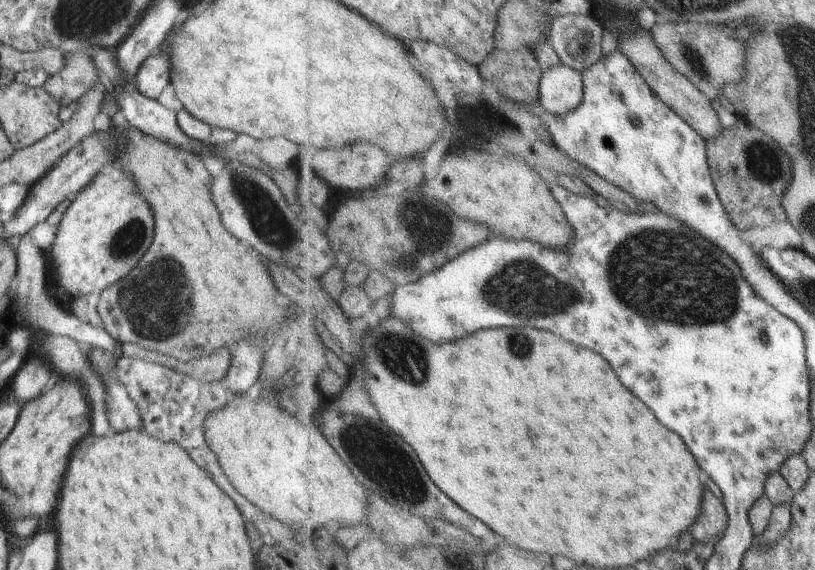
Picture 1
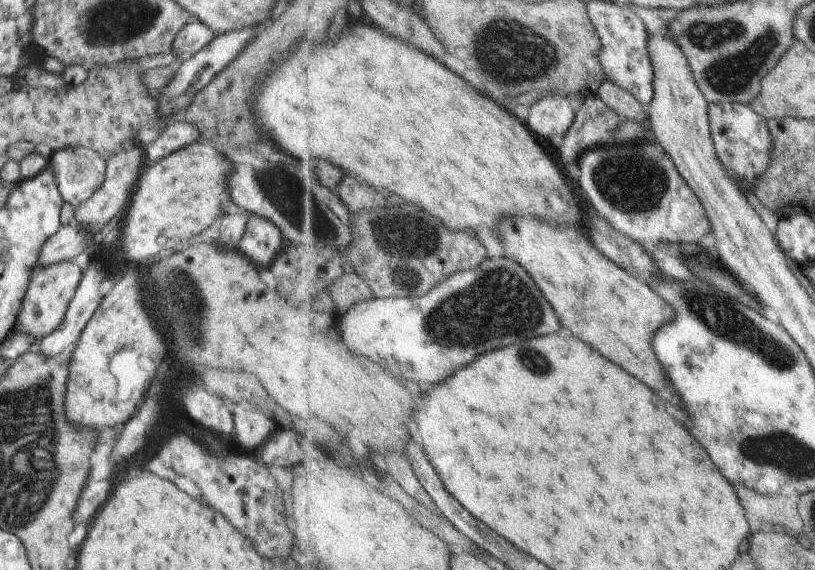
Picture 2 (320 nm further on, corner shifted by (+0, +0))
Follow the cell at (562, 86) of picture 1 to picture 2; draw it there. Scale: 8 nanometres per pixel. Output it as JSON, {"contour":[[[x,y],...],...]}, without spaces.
{"contour":[[[538,96],[530,103],[530,115],[527,120],[528,127],[536,135],[543,136],[551,141],[551,138],[564,137],[574,125],[577,111],[570,103],[568,97]]]}

